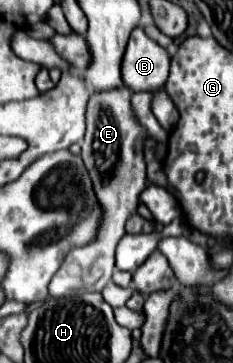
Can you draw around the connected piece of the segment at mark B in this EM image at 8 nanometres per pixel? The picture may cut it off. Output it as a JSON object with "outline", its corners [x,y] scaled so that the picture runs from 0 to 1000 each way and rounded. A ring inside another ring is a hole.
{"outline":[[[609,72],[567,83],[524,165],[524,220],[567,253],[695,248],[721,220],[730,154],[695,127],[644,110]]]}

